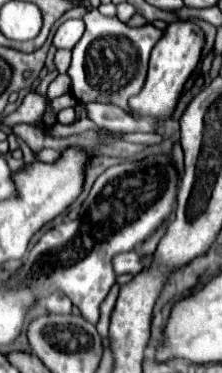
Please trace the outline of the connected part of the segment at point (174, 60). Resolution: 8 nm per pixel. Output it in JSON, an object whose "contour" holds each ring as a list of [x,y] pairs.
{"contour":[[[175,20],[169,22],[167,28],[163,30],[161,40],[155,44],[149,60],[149,76],[143,86],[143,90],[129,100],[131,112],[137,116],[157,116],[157,118],[169,118],[175,110],[175,104],[179,100],[179,94],[183,90],[183,84],[187,82],[189,74],[199,64],[201,52],[205,46],[205,36],[203,30],[191,22],[191,20]]]}

